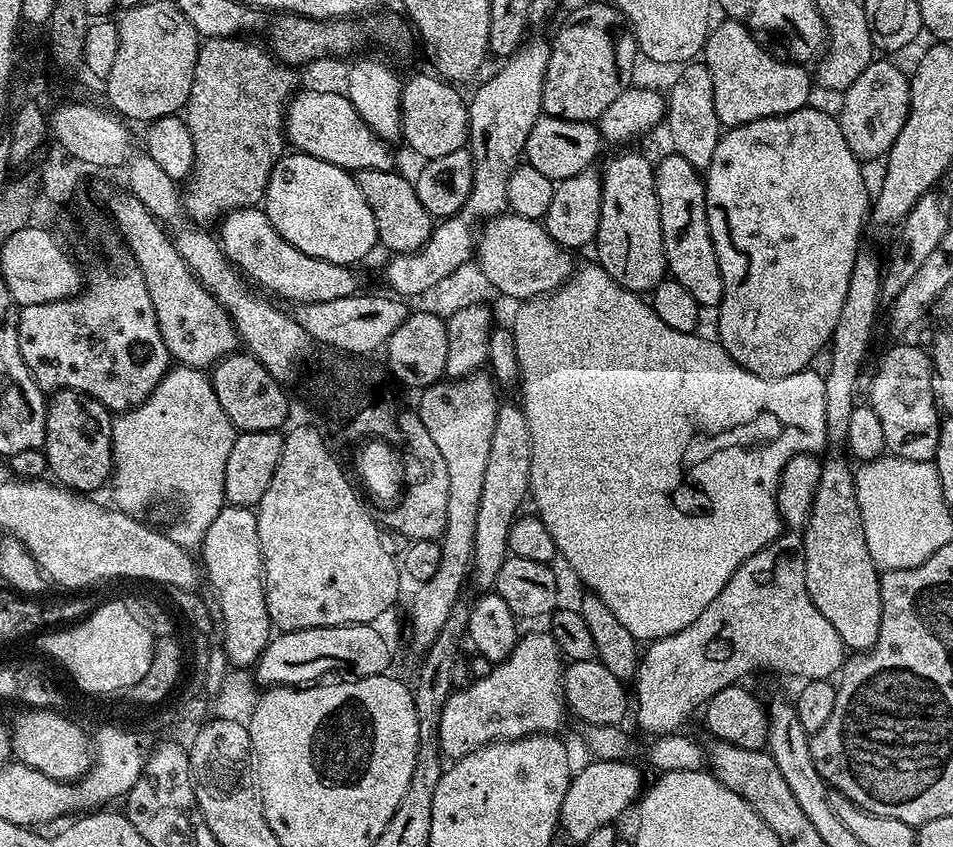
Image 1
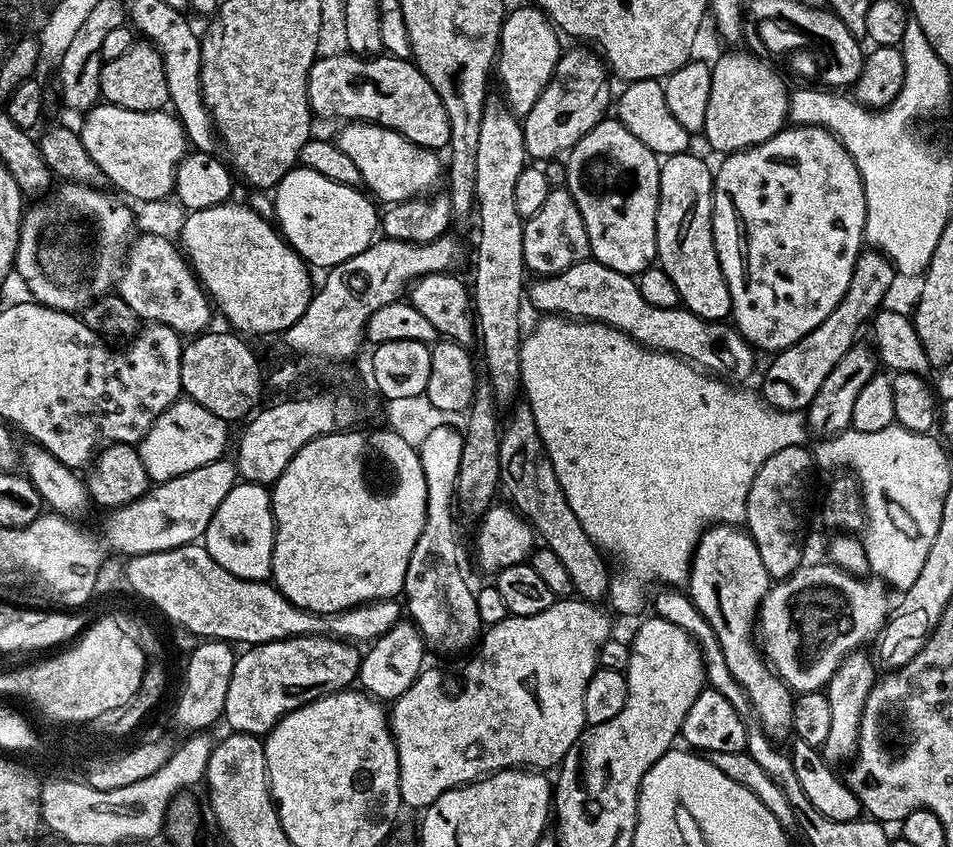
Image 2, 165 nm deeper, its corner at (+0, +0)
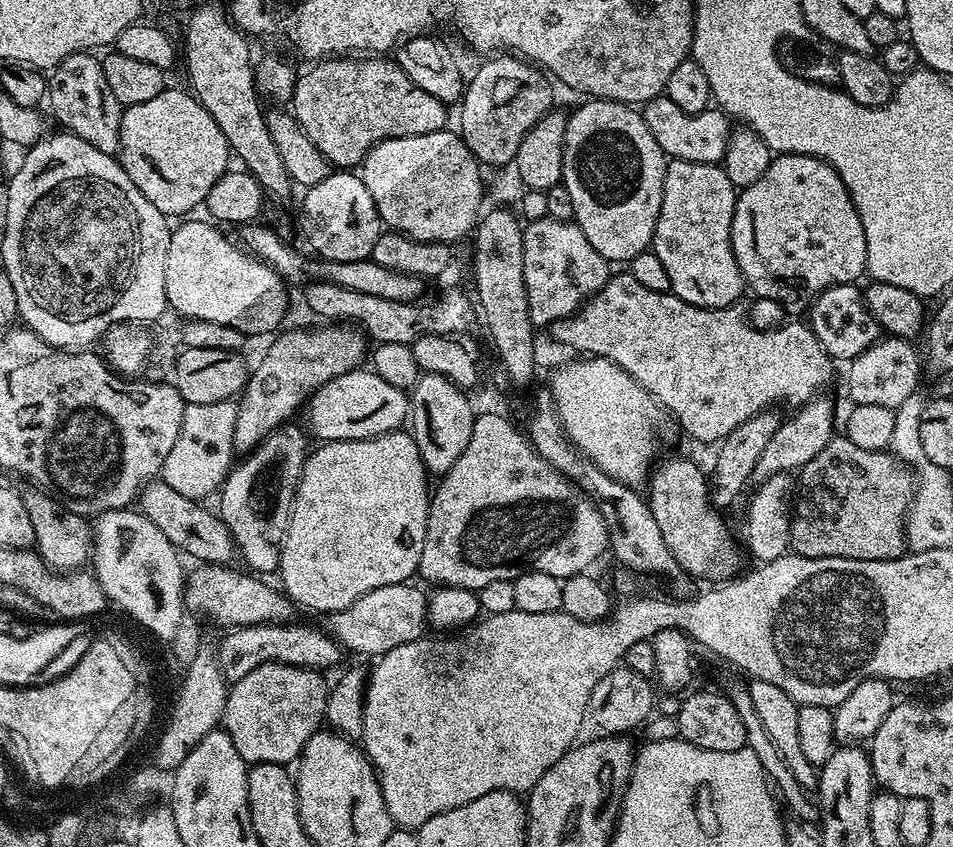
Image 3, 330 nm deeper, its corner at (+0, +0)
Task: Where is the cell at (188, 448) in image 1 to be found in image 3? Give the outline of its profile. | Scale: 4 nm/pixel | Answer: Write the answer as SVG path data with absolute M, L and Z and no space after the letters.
M232 400L189 404L182 414L182 430L166 454L166 462L160 468L159 479L186 498L200 502L223 485L234 467L234 426L236 404Z

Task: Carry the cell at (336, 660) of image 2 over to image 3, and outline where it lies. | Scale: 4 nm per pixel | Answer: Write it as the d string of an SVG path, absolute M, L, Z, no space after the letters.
M263 664L229 687L222 728L230 734L230 742L245 764L288 766L299 757L308 739L325 723L329 685L320 676L314 668Z

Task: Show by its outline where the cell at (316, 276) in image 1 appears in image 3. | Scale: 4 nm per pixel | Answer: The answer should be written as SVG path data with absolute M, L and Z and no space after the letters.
M196 218L185 219L172 228L170 250L166 250L169 309L173 313L176 311L180 318L230 326L247 335L276 332L283 325L287 312L289 285L269 264L253 256L235 239L228 240L223 227L207 219L192 219Z

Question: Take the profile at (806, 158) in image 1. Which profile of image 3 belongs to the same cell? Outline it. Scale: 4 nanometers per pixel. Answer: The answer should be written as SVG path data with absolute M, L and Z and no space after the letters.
M806 154L773 155L766 172L750 186L739 189L732 219L732 249L744 275L744 283L764 300L777 300L792 312L803 313L822 290L835 284L851 284L865 275L866 234L839 172L824 160Z

